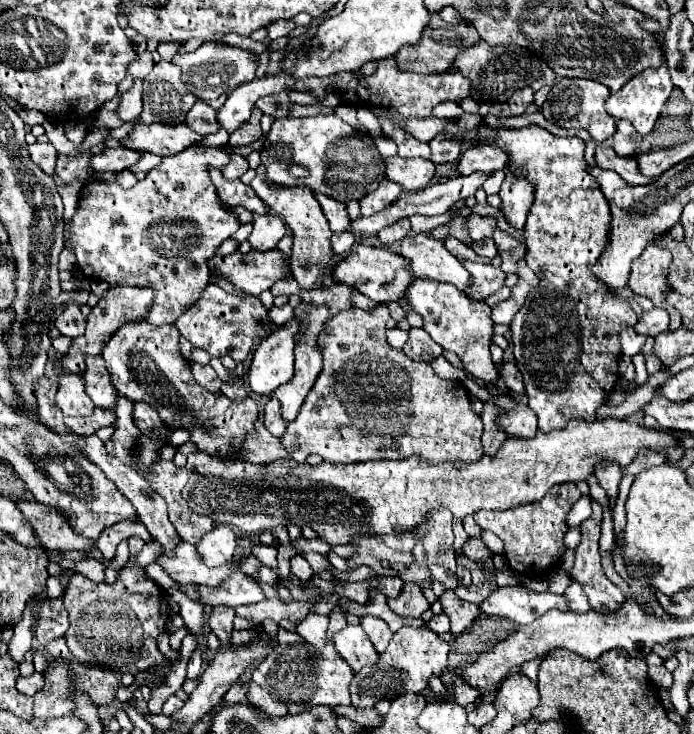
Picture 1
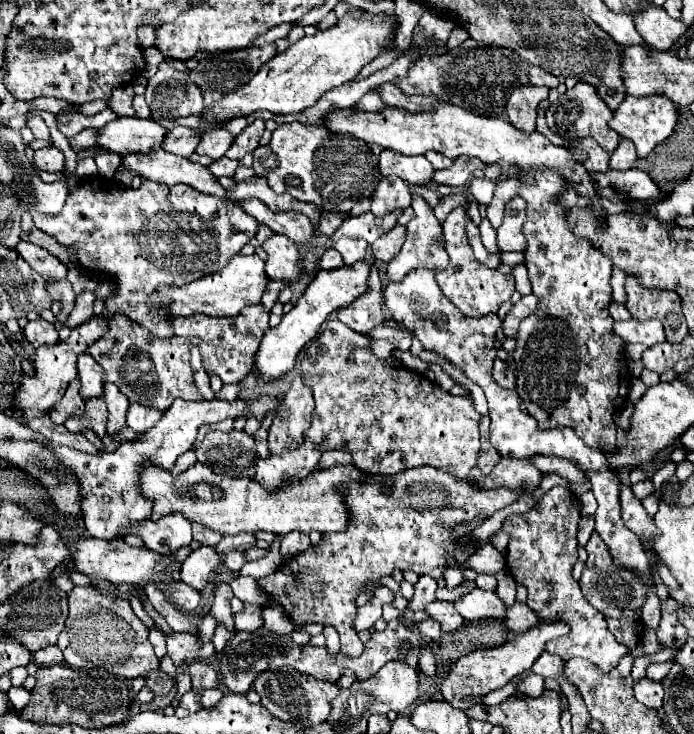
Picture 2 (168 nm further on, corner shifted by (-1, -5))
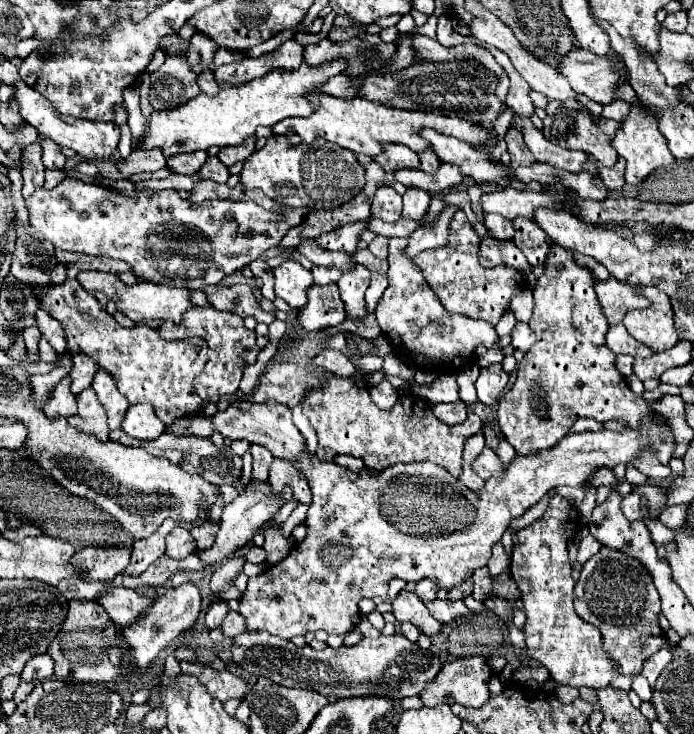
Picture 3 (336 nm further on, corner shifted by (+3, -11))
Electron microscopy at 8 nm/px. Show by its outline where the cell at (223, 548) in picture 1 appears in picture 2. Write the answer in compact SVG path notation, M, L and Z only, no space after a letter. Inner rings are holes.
M202 545L200 549L192 551L192 555L182 563L180 581L190 585L196 591L204 591L210 573L220 565L222 555L214 551L214 547Z

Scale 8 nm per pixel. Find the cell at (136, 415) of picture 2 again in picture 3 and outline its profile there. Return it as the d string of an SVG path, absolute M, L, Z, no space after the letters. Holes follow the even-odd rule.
M140 403L130 405L126 419L122 421L122 429L136 439L158 439L166 431L166 425L156 417L150 403Z

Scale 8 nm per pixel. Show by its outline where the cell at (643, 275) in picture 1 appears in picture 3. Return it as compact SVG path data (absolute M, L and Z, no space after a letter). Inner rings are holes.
M642 287L640 291L650 301L650 307L628 311L624 317L624 327L634 339L646 343L656 353L666 351L678 341L670 299L654 287Z

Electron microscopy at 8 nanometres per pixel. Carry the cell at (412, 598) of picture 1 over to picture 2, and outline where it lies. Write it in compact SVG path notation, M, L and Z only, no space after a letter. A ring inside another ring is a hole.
M422 575L414 587L416 587L414 599L408 603L408 609L412 609L412 611L424 611L424 607L428 603L436 601L436 589L438 589L438 585L436 585L436 581L432 577Z

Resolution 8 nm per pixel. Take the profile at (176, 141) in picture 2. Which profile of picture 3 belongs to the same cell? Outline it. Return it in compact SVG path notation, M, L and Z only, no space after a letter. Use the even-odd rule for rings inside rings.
M160 149L132 151L126 159L120 159L120 163L118 163L118 169L122 171L124 177L130 177L130 175L142 173L142 171L154 173L154 171L158 171L162 167L166 167L166 157L162 155Z

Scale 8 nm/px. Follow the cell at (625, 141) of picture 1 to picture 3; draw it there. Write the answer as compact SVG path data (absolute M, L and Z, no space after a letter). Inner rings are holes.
M618 159L616 161L616 165L614 167L600 167L600 177L602 177L602 181L606 183L606 187L608 189L622 189L622 185L624 185L624 171L626 171L626 167L624 167L624 159Z

